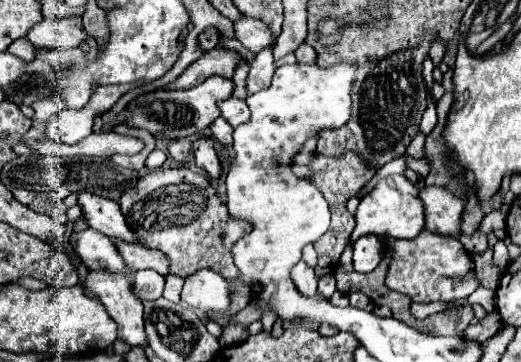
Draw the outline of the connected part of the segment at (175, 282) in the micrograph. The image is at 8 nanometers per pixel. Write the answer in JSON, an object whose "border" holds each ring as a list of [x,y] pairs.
{"border":[[[166,276],[166,286],[164,286],[164,298],[170,302],[180,302],[180,290],[182,290],[182,280],[180,276]]]}

